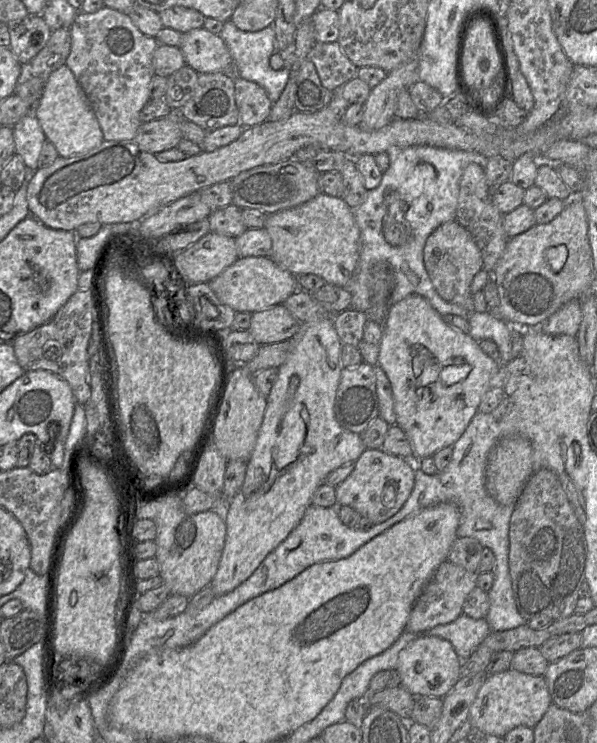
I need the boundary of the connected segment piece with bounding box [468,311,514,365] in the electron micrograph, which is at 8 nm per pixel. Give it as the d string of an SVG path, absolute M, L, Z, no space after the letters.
M490 311L474 312L468 317L469 335L476 341L484 339L496 343L500 353L500 365L504 365L513 358L514 327L496 317Z

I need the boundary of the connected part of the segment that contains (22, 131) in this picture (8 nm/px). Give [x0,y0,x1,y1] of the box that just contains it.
[13,113,46,171]

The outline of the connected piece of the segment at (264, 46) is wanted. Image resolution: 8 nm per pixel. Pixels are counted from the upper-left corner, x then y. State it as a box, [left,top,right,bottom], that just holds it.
[218,20,290,103]

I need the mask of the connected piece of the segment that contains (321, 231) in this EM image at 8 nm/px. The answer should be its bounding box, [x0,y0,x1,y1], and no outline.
[264,193,360,287]

